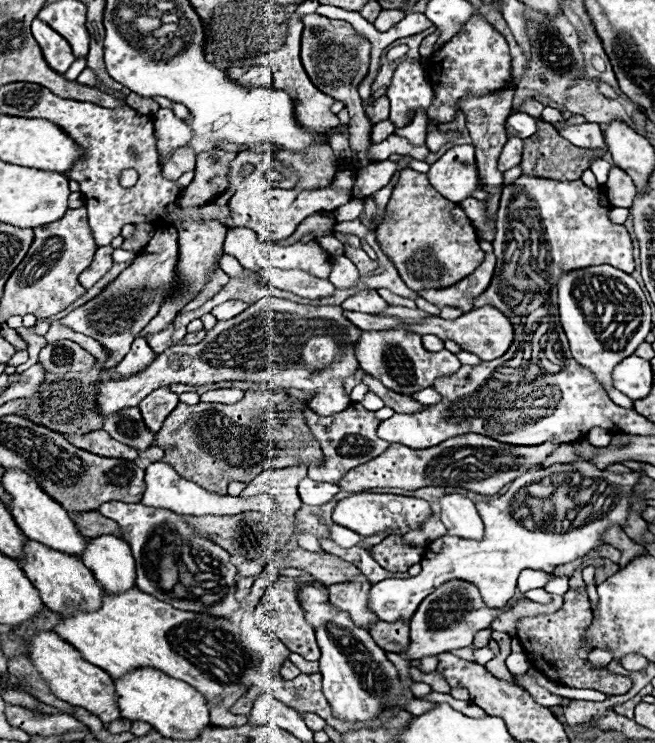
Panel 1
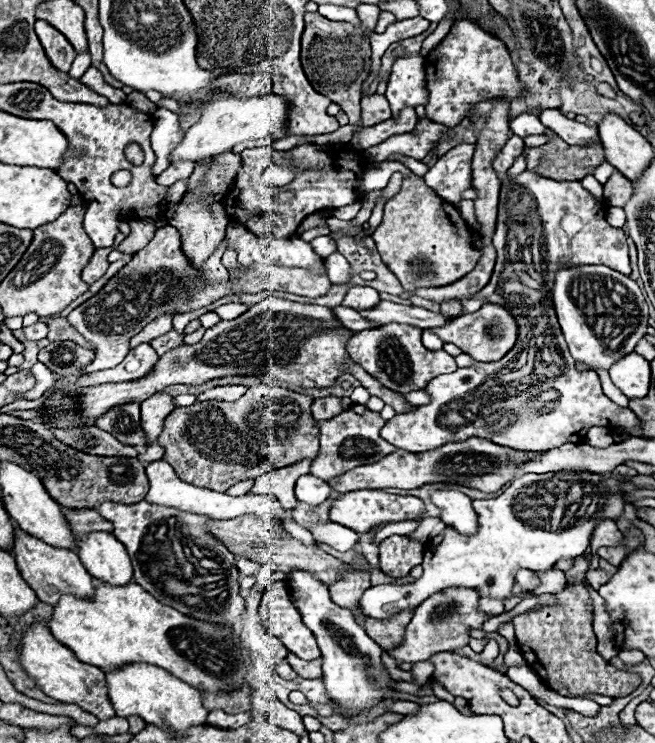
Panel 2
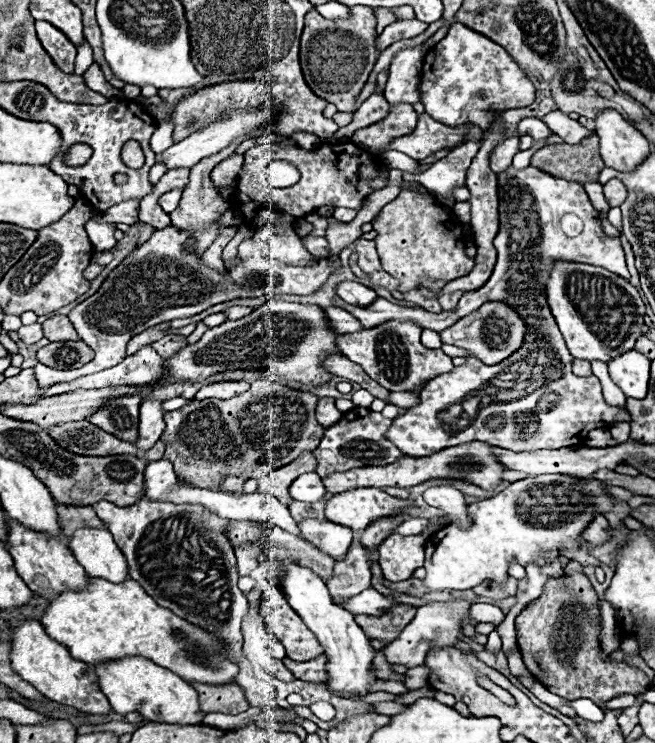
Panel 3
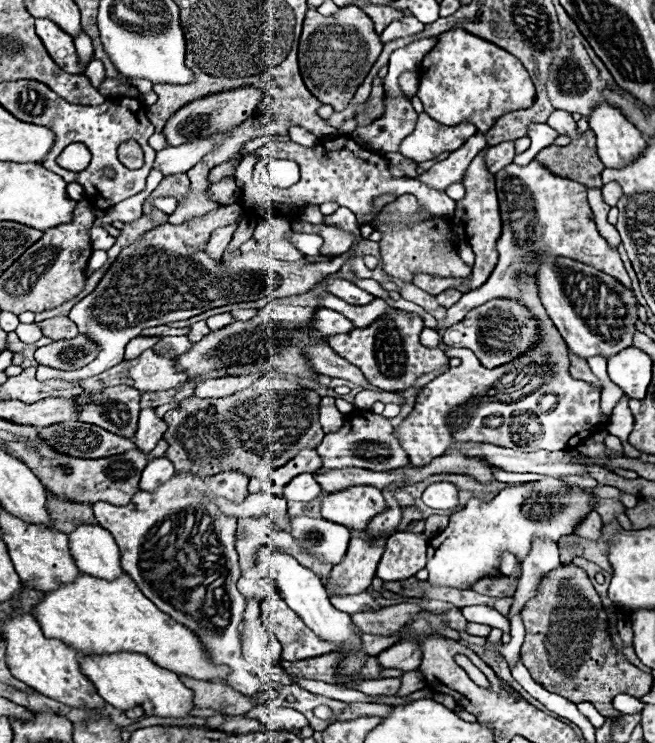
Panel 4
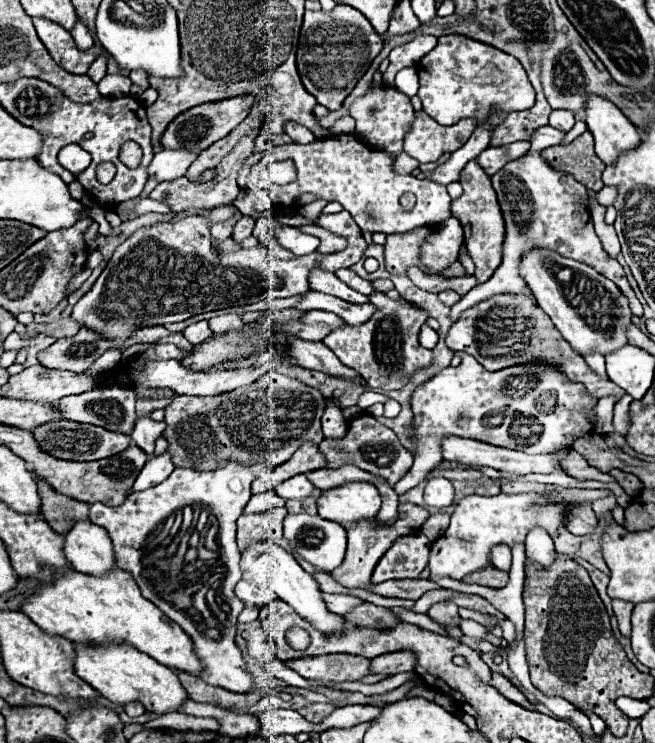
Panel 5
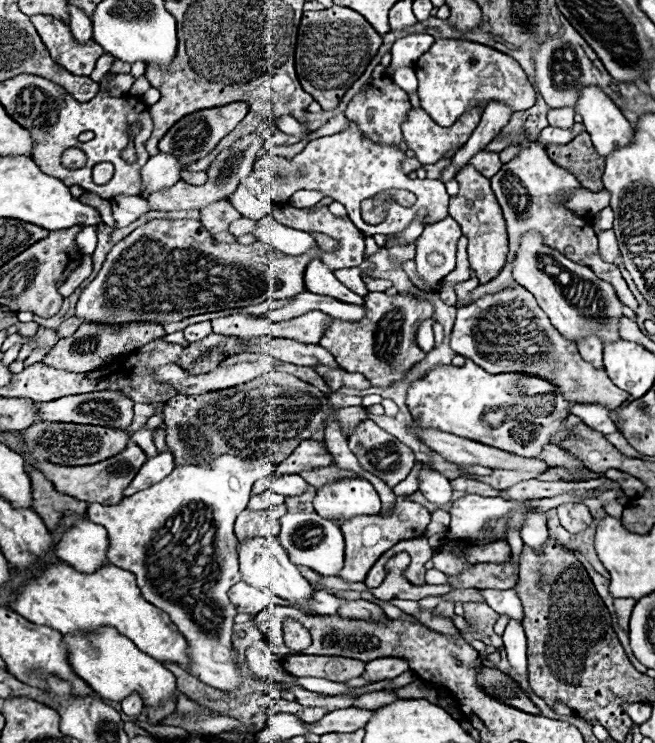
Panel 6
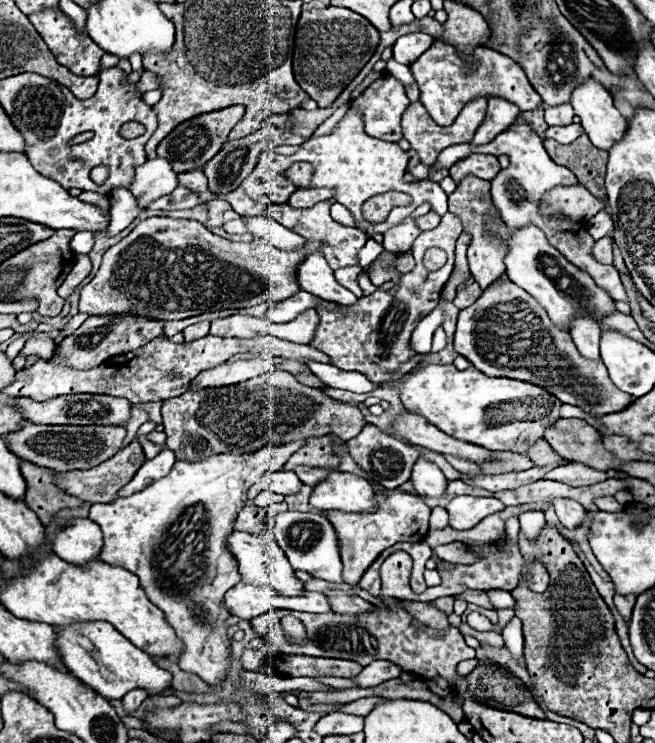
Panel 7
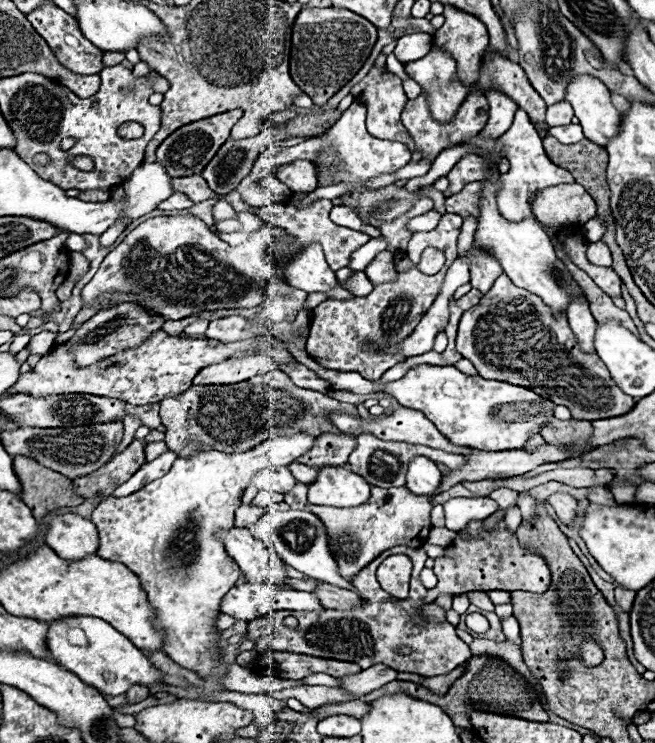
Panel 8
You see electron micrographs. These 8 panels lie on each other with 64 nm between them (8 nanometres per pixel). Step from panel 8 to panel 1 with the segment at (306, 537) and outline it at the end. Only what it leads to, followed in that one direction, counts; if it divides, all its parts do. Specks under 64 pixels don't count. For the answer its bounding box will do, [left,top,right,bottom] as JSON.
[330,524,362,548]

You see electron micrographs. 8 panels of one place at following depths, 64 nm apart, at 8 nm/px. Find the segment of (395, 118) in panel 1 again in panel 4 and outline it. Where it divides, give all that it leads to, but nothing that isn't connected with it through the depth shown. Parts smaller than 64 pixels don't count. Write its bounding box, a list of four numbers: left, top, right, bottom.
[383,38,436,100]

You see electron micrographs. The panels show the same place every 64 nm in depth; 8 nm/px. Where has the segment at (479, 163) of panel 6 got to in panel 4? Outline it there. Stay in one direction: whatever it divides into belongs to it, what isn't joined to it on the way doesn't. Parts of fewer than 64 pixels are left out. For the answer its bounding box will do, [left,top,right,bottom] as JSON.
[486,140,514,174]

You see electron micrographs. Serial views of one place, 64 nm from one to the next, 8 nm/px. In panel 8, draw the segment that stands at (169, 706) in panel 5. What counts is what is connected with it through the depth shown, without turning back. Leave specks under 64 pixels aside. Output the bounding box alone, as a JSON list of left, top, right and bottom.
[48,616,162,696]

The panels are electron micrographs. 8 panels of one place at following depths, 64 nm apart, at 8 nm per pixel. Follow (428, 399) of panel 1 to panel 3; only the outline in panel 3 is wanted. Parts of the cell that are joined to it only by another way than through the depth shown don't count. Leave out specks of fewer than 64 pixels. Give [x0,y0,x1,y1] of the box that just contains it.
[388,392,420,408]

